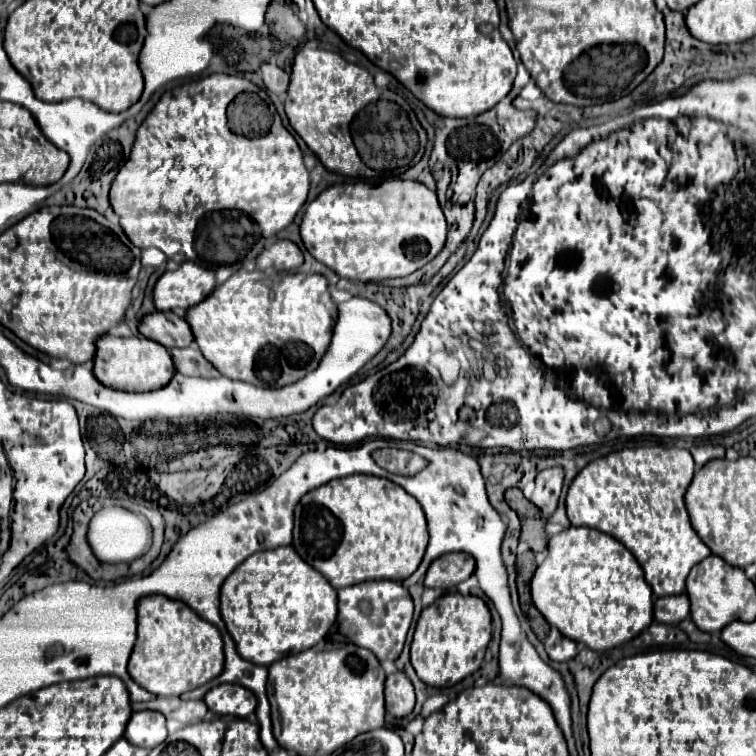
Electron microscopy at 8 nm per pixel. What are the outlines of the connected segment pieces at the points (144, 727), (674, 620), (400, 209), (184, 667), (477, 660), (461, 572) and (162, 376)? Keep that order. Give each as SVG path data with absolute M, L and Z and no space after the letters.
M140 710L134 712L128 726L126 726L126 740L130 740L134 746L152 750L158 744L162 744L168 736L166 730L166 718L164 714L156 710Z
M686 594L662 596L654 602L654 618L662 624L678 624L690 614L690 604Z
M416 180L334 184L306 208L300 224L306 250L324 266L350 280L386 280L408 276L444 248L446 220L436 192Z
M162 594L144 596L138 602L138 638L128 662L136 684L156 696L180 696L220 676L222 668L224 650L216 626L202 620L184 602Z
M446 592L422 610L410 647L410 662L418 678L428 686L454 686L480 668L490 638L492 616L488 604L472 594Z
M450 552L440 558L436 558L424 578L424 586L428 588L440 588L450 590L452 586L464 582L474 574L474 558L466 552Z
M124 317L114 328L98 338L94 376L112 388L120 388L128 392L148 392L148 390L162 388L176 372L170 352L162 344L156 344L140 333L132 332L128 322L130 321Z

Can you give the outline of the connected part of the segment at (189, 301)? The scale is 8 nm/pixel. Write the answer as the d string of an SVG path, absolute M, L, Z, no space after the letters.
M184 262L178 270L164 272L154 286L156 310L190 308L210 296L216 288L216 274L196 262Z

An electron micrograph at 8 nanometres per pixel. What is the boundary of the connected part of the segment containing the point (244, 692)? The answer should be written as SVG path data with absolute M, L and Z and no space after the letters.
M220 684L204 696L204 702L212 712L220 716L232 714L238 718L246 718L258 706L256 696L240 684Z

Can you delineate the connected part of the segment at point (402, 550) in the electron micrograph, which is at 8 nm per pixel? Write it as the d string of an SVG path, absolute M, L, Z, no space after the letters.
M354 474L332 480L312 492L308 492L294 510L294 548L304 562L324 574L332 588L340 590L356 582L388 578L406 580L422 562L428 546L426 516L414 496L408 496L398 484L368 474Z

